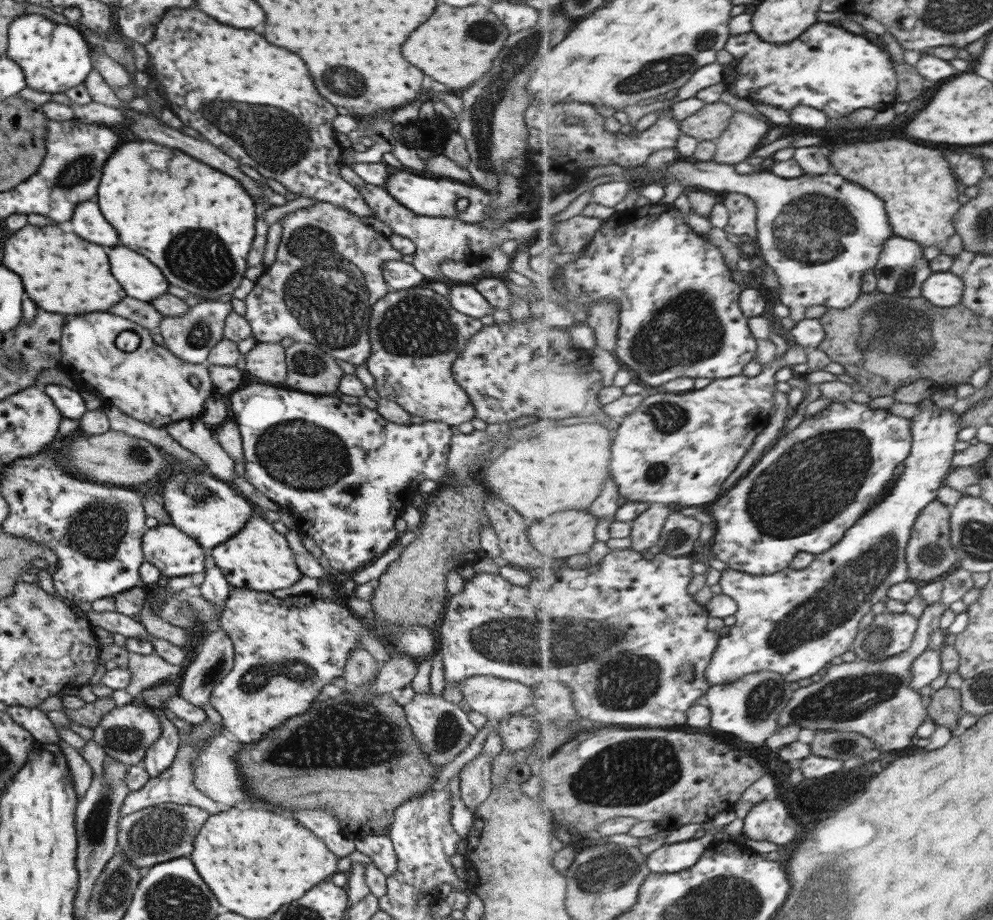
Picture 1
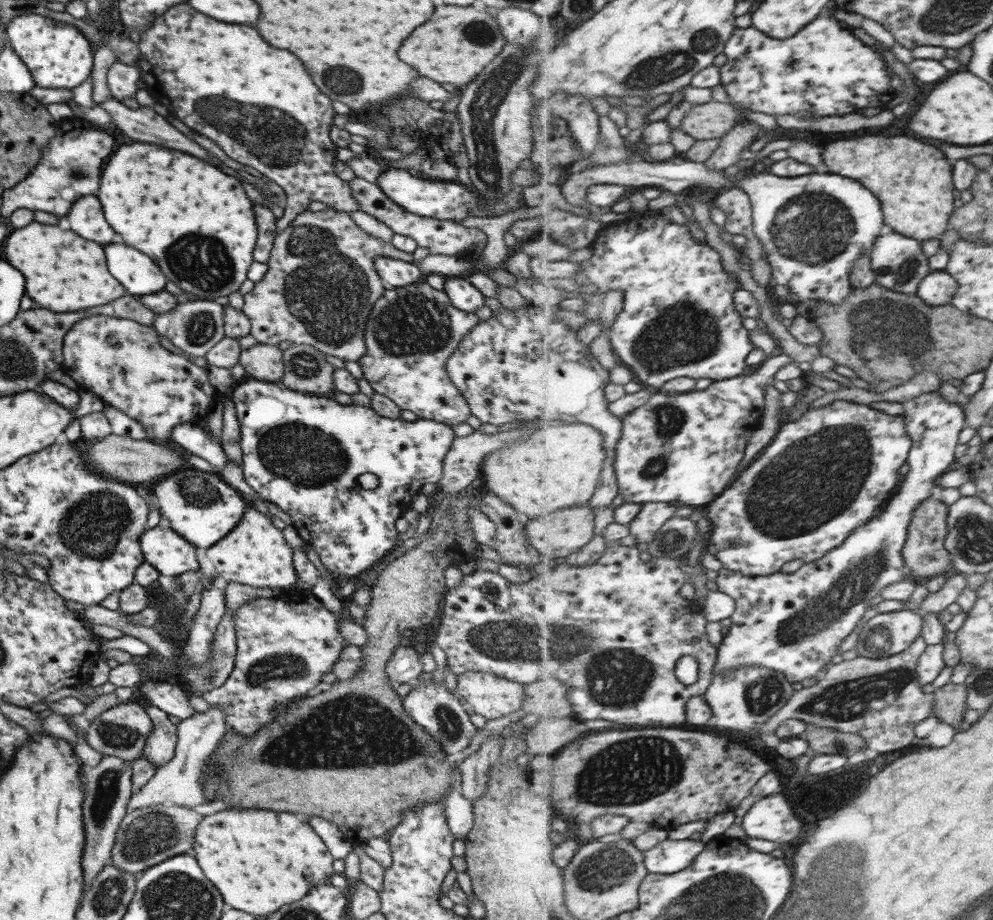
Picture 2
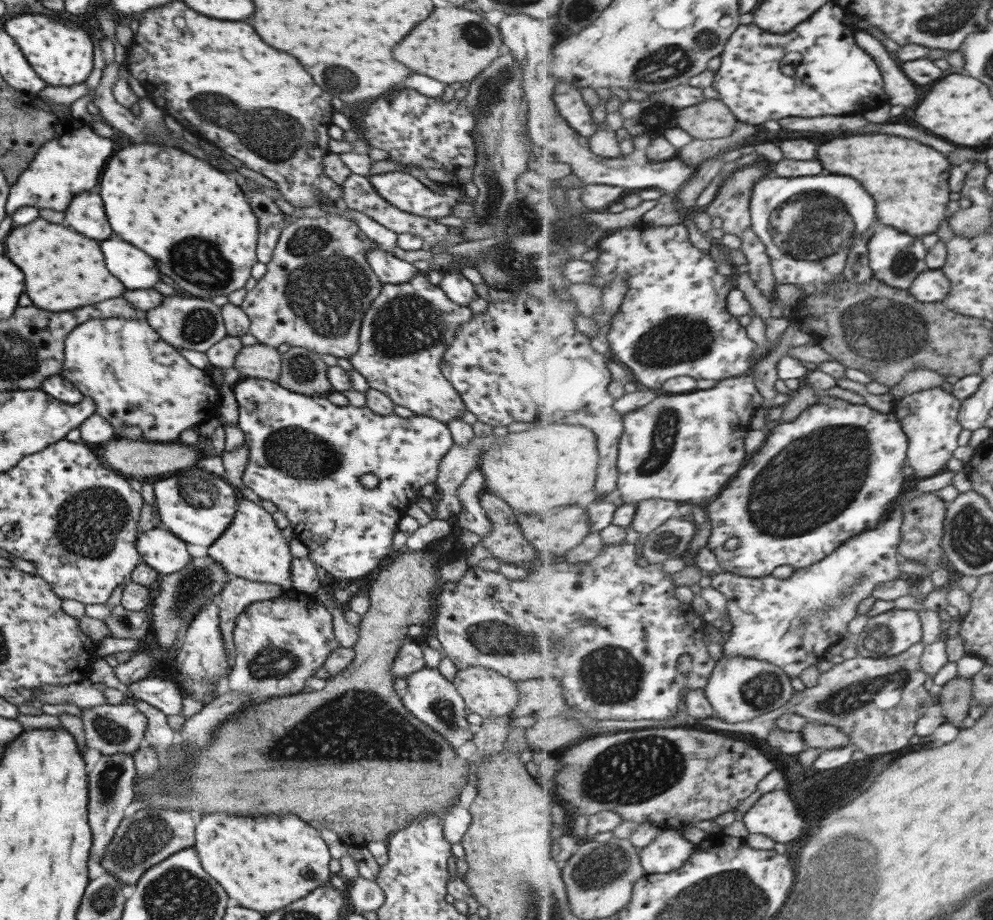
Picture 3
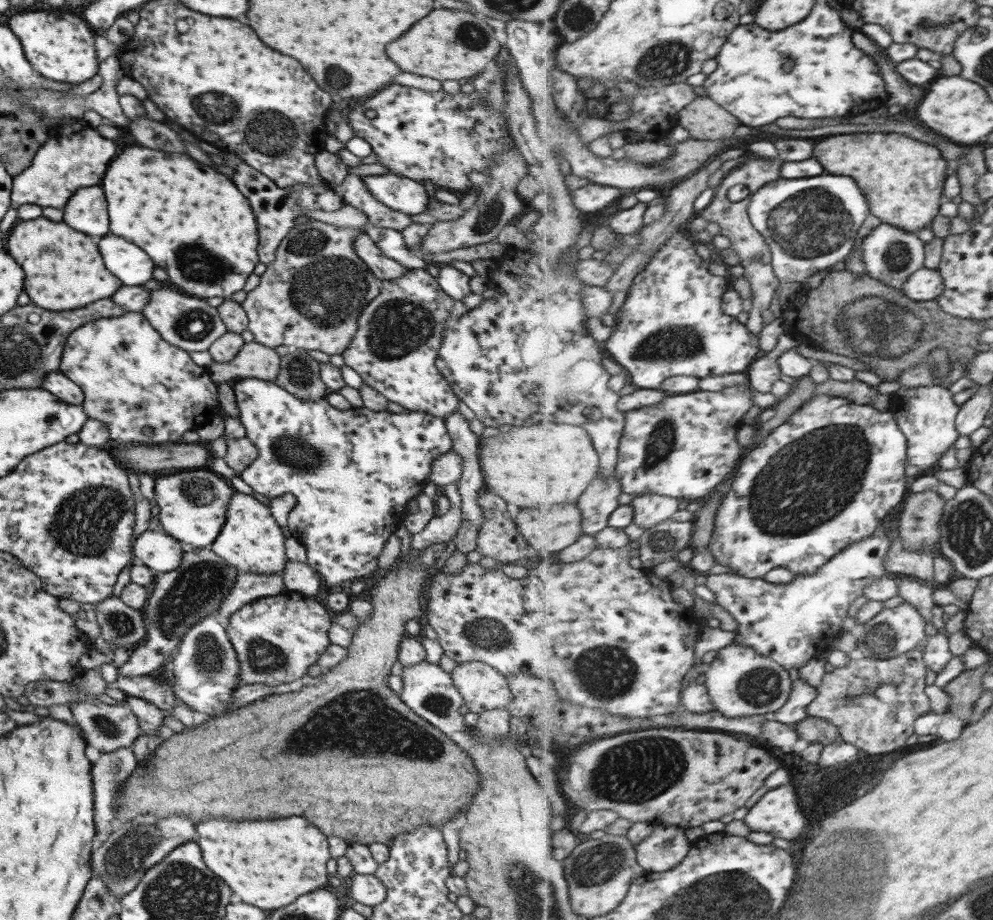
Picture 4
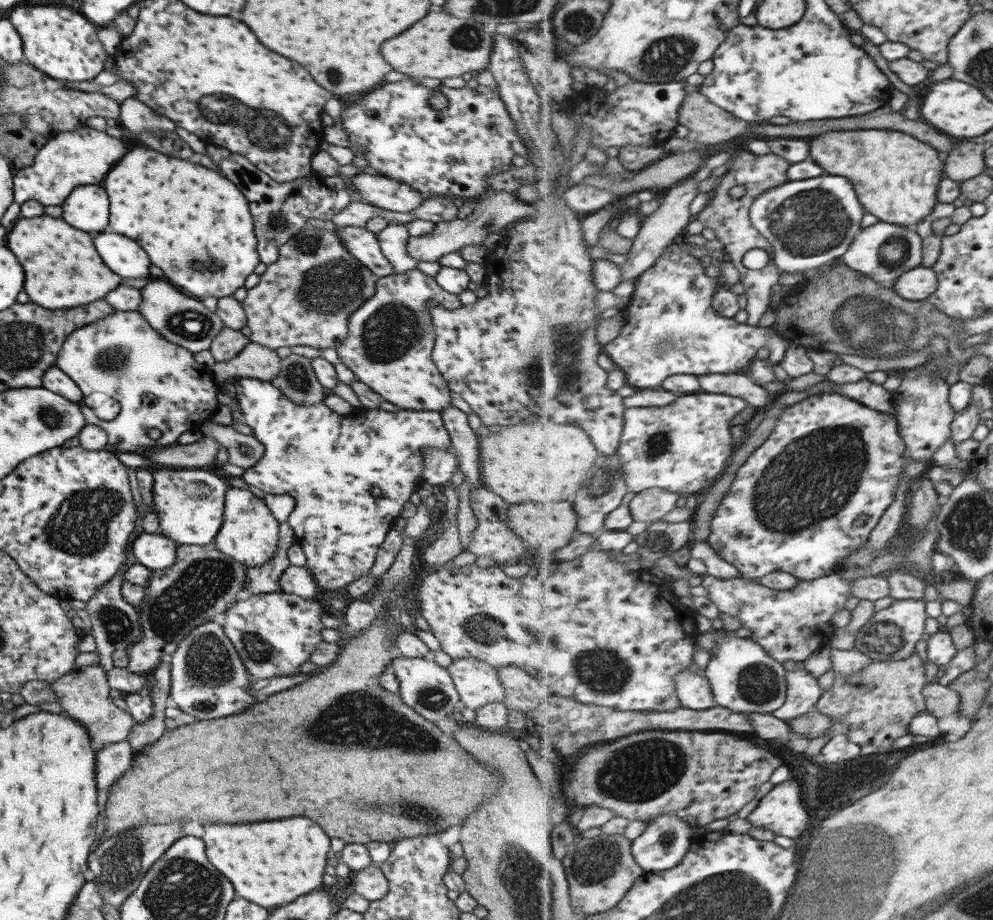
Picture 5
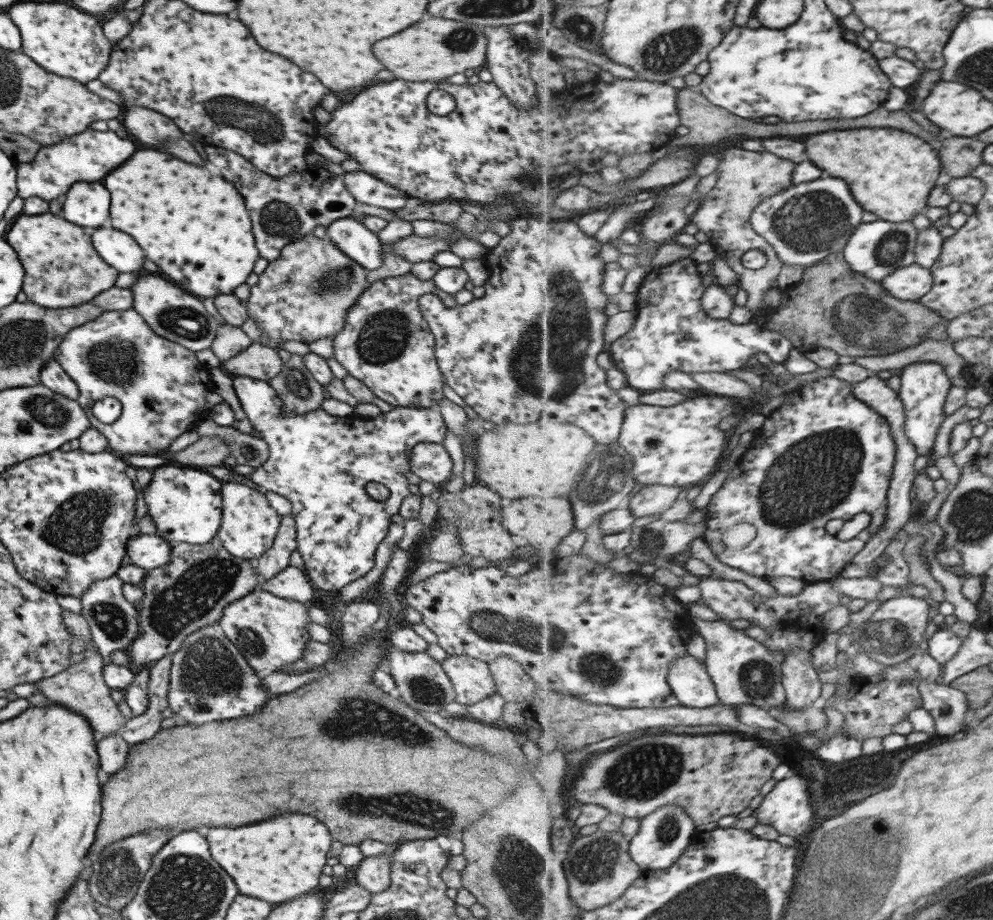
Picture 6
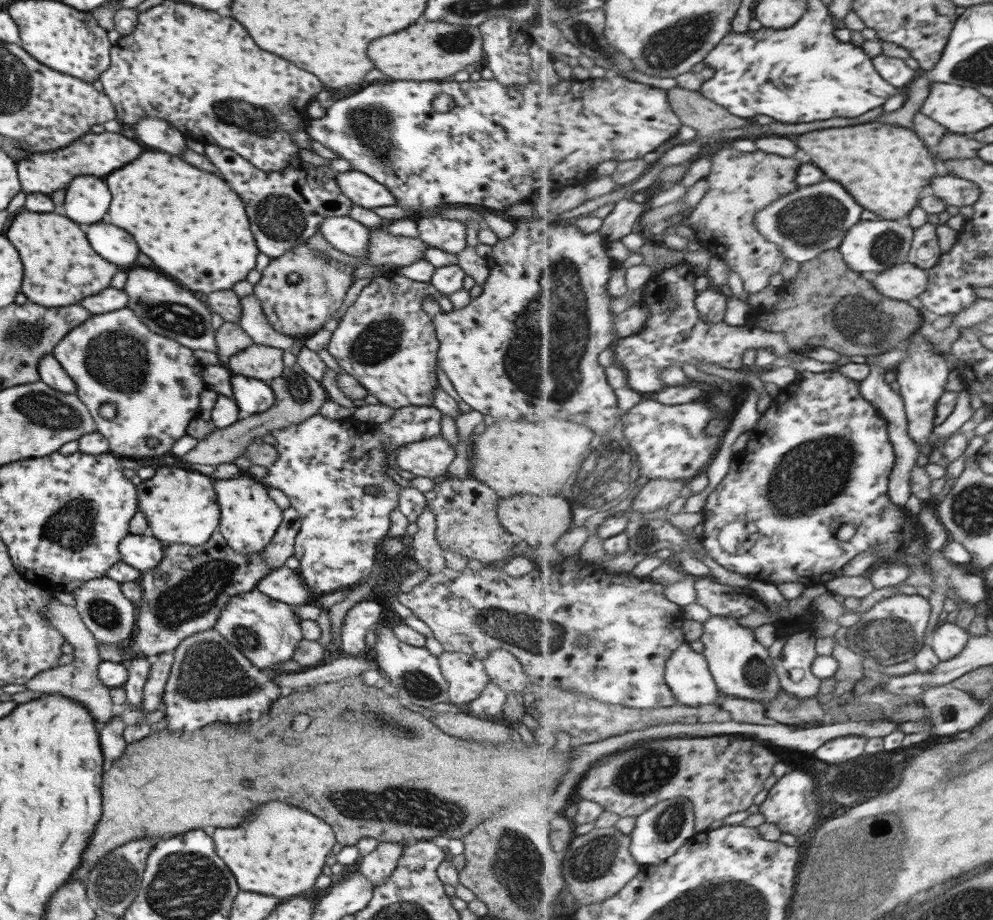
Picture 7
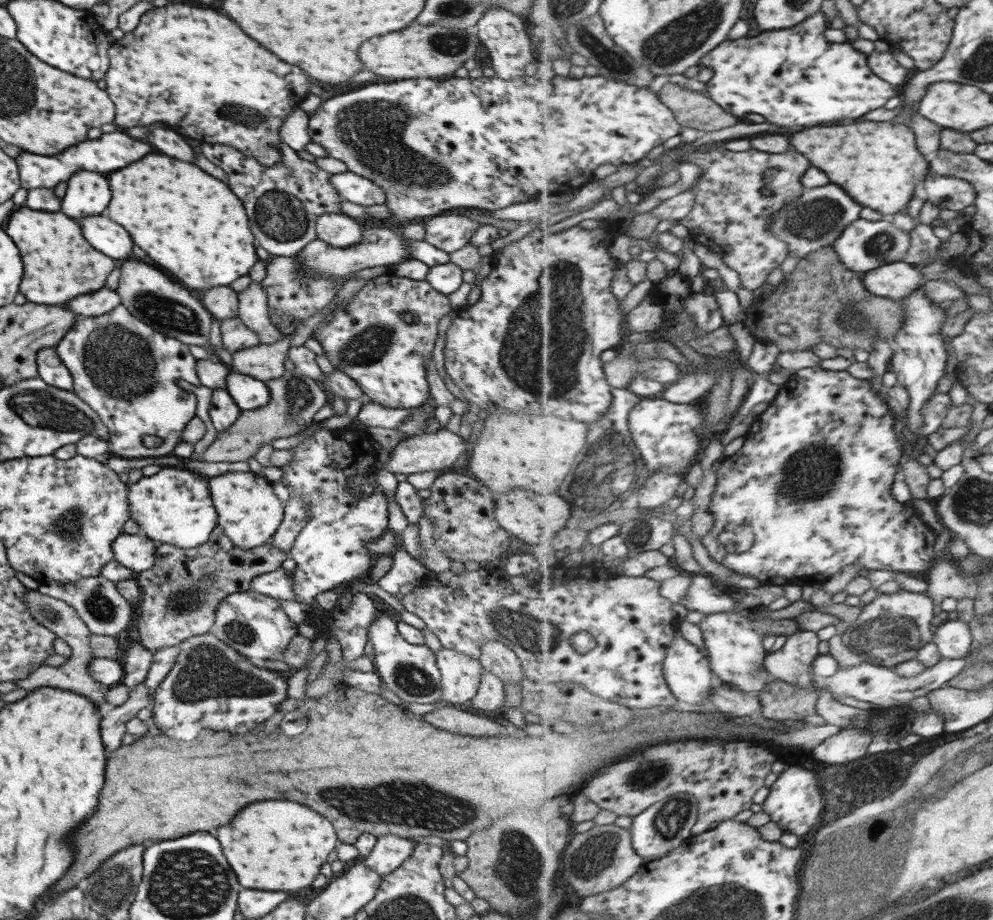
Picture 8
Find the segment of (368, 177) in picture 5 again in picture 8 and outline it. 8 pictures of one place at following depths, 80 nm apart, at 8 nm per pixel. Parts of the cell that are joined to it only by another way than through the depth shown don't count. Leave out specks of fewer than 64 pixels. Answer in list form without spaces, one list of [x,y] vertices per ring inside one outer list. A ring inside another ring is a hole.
[[[344,171],[339,174],[331,174],[329,183],[337,191],[337,195],[347,202],[363,207],[385,202],[385,193],[379,187],[353,172]]]

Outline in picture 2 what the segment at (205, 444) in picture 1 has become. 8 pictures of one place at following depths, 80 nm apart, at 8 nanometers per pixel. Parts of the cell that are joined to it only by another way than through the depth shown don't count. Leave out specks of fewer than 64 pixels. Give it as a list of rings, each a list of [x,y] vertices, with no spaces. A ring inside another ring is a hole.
[[[202,422],[178,424],[171,431],[170,438],[175,445],[179,444],[185,452],[195,454],[209,462],[212,467],[215,467],[215,474],[218,475],[225,466],[227,458],[223,449],[219,443],[210,439]]]

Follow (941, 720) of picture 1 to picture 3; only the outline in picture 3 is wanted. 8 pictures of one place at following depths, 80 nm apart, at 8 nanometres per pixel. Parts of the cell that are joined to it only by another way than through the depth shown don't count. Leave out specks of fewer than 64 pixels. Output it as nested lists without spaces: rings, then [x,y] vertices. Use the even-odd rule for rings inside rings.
[[[955,677],[939,689],[942,715],[963,729],[963,722],[969,716],[974,704],[974,678]]]

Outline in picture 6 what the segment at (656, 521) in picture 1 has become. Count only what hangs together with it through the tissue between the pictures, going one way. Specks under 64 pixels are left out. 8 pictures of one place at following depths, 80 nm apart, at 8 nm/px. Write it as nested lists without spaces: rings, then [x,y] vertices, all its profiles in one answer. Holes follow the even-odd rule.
[[[652,484],[641,488],[630,502],[630,509],[636,518],[660,514],[669,510],[681,494],[681,487],[672,487],[664,484]]]

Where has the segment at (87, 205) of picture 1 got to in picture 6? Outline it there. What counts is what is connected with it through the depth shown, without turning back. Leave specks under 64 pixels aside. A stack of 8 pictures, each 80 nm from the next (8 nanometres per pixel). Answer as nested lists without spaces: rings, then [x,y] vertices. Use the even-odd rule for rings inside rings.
[[[77,182],[62,199],[63,218],[75,226],[99,228],[107,218],[109,194],[97,182]]]

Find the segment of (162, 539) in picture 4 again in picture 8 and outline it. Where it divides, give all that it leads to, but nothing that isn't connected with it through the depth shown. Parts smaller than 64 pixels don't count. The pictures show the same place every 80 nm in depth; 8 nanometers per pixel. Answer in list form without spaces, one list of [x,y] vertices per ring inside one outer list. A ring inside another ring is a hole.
[[[121,533],[112,542],[112,560],[135,573],[151,568],[155,560],[156,543],[143,534]]]

